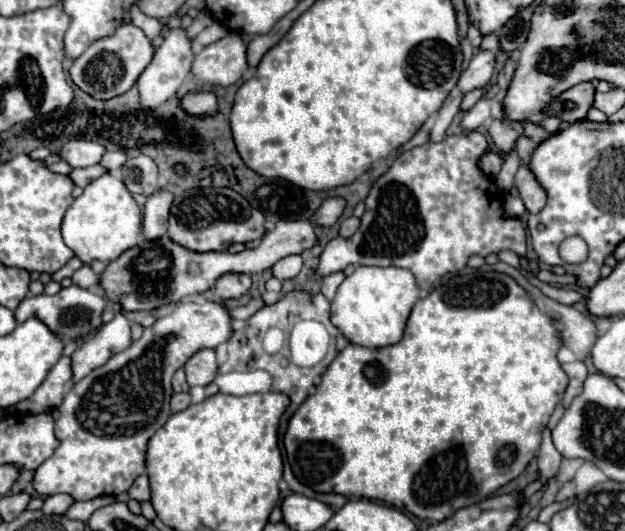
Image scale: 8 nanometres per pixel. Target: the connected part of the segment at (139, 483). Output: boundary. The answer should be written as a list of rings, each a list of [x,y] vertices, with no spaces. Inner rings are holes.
[[[139,476],[135,480],[135,484],[129,490],[129,498],[137,500],[137,502],[147,502],[149,500],[149,480],[147,480],[147,476]]]

